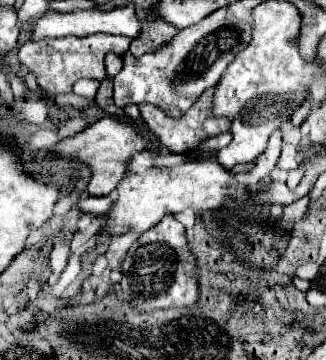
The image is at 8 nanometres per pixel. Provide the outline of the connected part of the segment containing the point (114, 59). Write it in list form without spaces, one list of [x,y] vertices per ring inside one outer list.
[[[107,54],[105,56],[105,64],[107,64],[107,78],[109,80],[113,80],[123,68],[123,60],[119,56],[115,56],[115,54]]]

